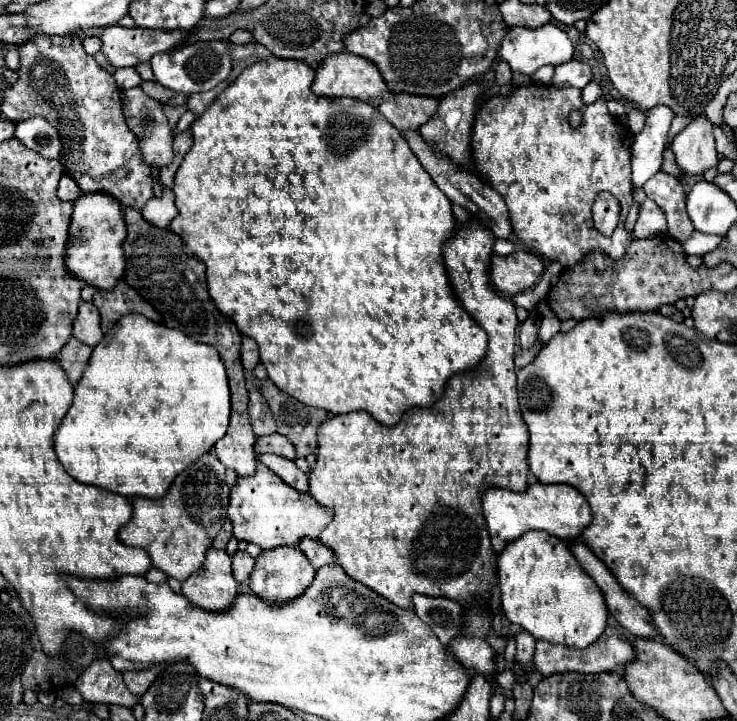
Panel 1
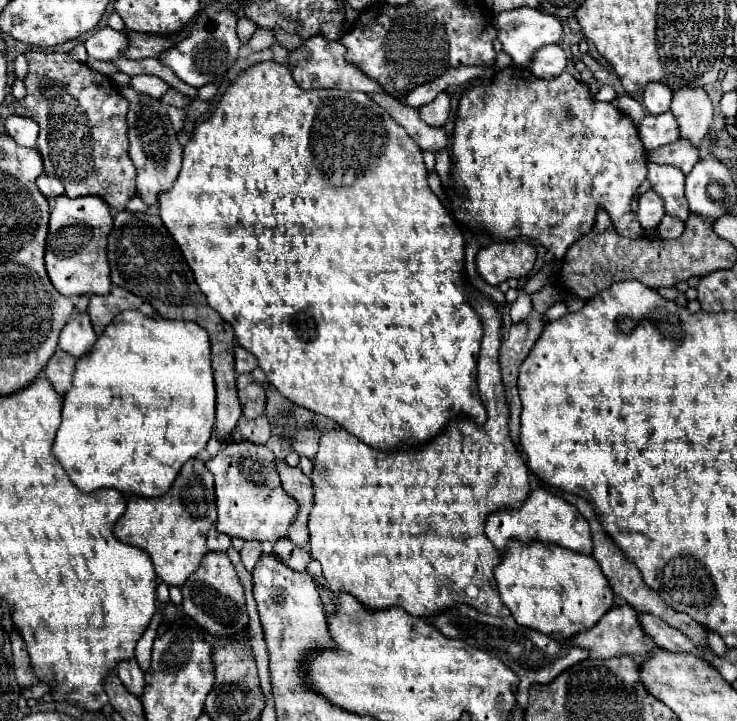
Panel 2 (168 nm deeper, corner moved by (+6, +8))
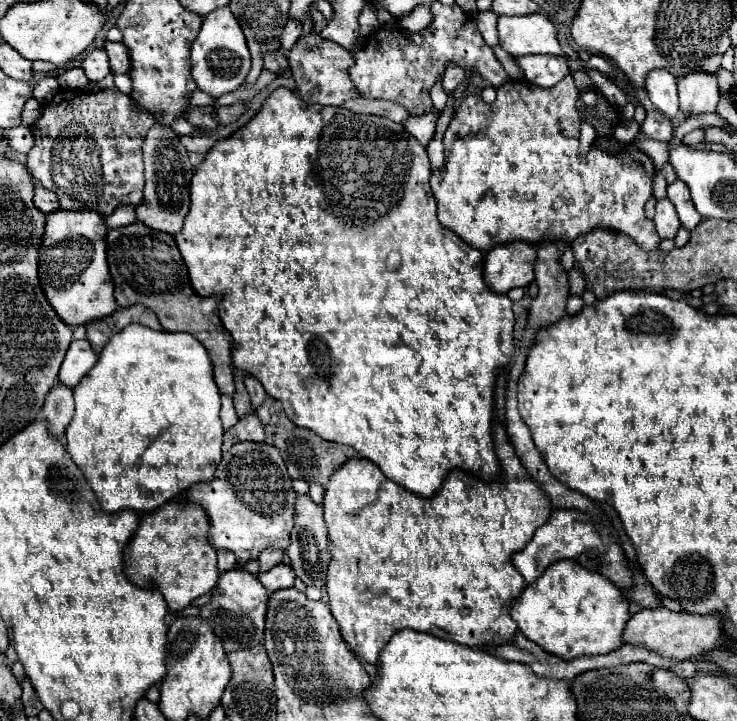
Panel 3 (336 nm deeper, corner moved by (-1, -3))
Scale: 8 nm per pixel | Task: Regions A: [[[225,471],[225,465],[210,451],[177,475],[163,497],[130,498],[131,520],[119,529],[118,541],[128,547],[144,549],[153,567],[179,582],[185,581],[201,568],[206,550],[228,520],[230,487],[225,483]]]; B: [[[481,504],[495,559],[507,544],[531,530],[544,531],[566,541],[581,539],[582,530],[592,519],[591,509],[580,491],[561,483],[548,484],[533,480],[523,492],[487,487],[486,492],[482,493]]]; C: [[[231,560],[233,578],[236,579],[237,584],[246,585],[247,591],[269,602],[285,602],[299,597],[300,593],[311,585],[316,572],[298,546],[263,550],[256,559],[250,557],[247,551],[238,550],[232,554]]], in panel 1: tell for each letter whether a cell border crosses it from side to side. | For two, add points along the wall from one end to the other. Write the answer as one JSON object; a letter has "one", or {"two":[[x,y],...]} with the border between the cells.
{"A":"one","B":"one","C":{"two":[[255,559],[250,572],[246,585]]}}

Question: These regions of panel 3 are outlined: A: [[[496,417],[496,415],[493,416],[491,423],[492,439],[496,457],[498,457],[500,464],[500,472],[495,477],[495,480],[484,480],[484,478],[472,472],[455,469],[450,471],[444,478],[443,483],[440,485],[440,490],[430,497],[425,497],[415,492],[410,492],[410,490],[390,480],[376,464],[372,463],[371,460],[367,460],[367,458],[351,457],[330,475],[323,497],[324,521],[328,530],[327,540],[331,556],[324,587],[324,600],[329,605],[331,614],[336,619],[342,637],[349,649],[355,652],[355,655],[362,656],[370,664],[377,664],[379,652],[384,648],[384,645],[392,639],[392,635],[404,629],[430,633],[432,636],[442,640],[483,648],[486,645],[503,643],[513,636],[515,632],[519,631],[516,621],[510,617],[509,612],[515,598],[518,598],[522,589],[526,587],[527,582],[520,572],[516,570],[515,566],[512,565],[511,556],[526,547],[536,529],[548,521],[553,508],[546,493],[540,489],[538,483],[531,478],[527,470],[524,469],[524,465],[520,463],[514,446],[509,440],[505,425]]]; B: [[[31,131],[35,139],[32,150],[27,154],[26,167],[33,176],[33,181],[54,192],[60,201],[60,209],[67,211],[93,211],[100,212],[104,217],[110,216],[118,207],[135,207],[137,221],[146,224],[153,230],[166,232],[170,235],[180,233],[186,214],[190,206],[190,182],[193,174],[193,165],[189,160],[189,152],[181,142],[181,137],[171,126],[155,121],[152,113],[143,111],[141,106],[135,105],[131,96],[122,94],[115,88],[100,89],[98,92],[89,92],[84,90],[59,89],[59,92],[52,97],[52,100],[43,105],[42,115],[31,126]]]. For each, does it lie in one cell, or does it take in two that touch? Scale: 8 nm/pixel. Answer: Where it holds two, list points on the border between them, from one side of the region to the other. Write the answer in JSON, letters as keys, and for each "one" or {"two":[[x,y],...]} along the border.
{"A":"one","B":{"two":[[155,121],[147,130],[141,146],[144,183],[141,201],[135,207]]}}

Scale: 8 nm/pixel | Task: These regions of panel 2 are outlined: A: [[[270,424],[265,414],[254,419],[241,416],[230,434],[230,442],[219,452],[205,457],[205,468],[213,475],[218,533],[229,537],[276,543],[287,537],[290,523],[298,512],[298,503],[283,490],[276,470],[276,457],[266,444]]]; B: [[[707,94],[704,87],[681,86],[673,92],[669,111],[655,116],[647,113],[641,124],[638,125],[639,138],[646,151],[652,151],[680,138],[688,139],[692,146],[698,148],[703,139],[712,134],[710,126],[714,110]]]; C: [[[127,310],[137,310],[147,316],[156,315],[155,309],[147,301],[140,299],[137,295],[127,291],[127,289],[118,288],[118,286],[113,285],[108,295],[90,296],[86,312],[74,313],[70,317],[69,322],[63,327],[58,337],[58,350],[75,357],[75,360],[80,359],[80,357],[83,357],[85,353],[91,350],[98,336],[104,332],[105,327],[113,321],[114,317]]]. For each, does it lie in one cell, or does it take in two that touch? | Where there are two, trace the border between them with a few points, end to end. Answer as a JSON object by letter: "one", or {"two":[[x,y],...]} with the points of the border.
{"A":{"two":[[230,442],[246,439],[265,445]]},"B":{"two":[[670,109],[678,125],[680,137]]},"C":{"two":[[86,311],[89,317],[89,324],[98,335]]}}

